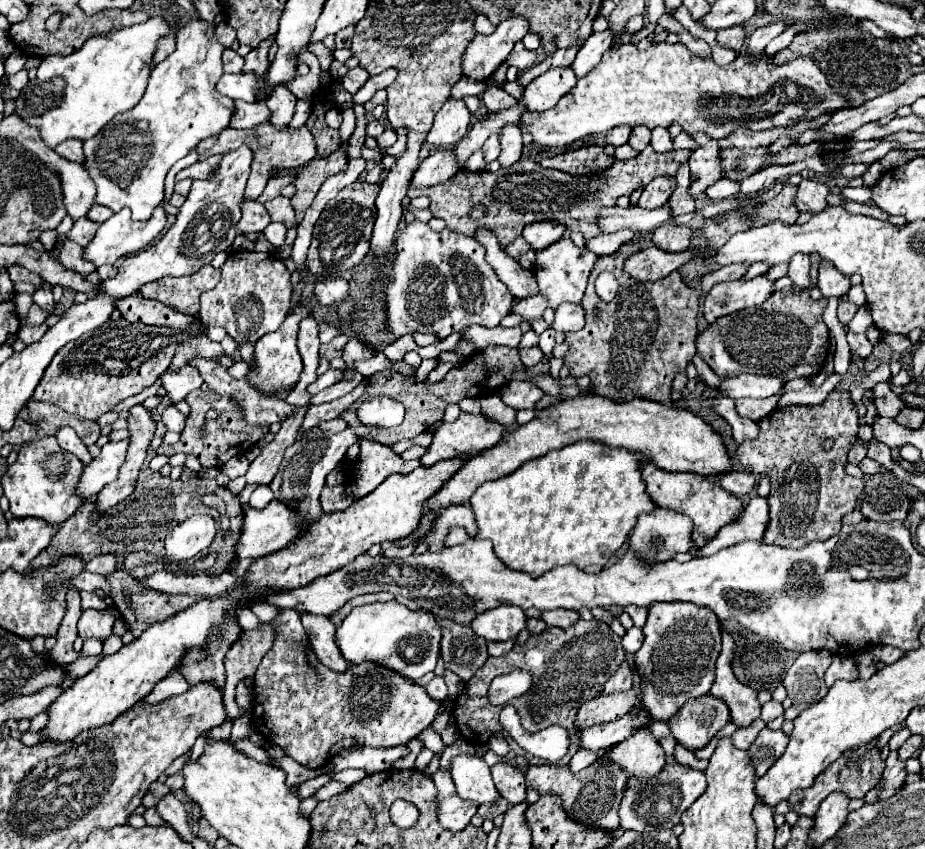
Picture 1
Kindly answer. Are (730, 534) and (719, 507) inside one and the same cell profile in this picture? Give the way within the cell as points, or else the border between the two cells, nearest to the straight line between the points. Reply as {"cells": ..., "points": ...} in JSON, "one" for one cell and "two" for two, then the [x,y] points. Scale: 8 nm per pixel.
{"cells":"two","points":[[698,549],[711,542],[724,526],[738,520],[740,514],[744,511],[744,506]]}

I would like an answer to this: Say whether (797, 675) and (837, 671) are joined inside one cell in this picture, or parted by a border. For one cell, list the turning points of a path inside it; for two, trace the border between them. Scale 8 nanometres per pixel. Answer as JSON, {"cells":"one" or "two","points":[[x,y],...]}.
{"cells":"two","points":[[829,689],[824,682],[824,674],[830,667],[830,664],[832,664],[834,655]]}

